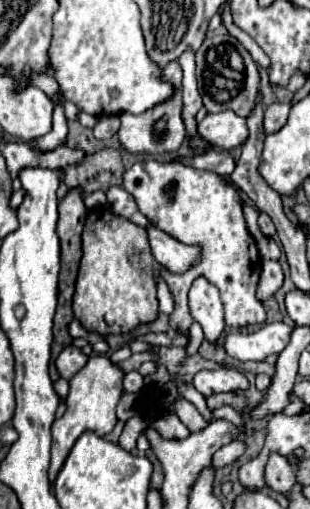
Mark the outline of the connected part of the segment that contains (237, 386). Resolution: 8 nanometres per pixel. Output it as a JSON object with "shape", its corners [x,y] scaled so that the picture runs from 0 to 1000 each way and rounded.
{"shape":[[[700,721],[700,725],[661,725],[629,733],[623,756],[648,776],[674,780],[687,772],[790,768],[803,760],[803,749],[784,733],[771,733],[752,721]]]}

